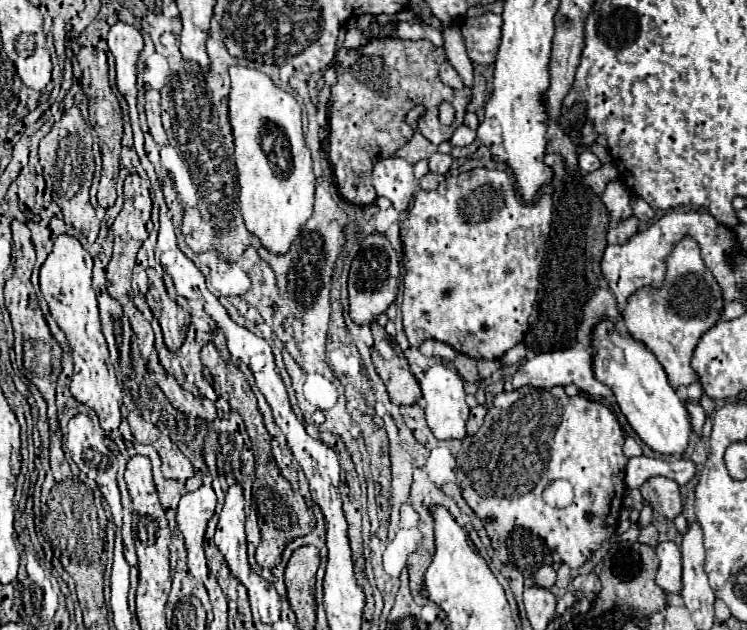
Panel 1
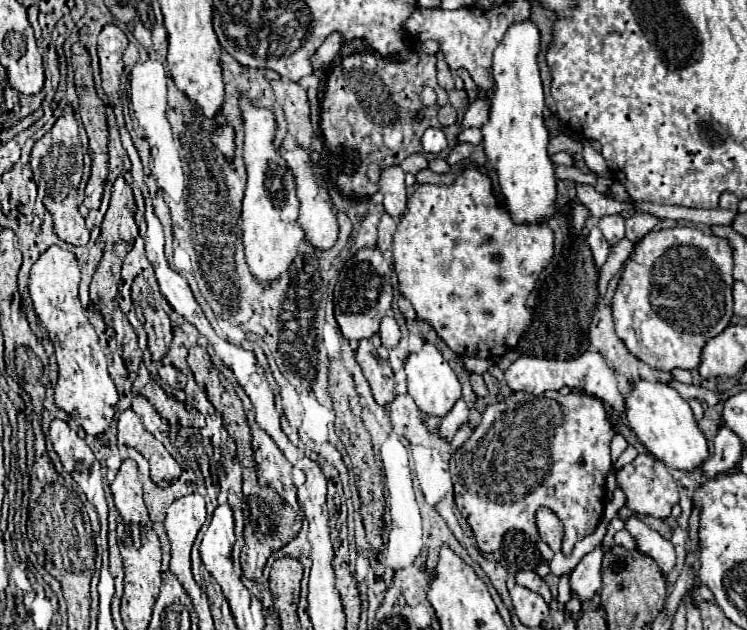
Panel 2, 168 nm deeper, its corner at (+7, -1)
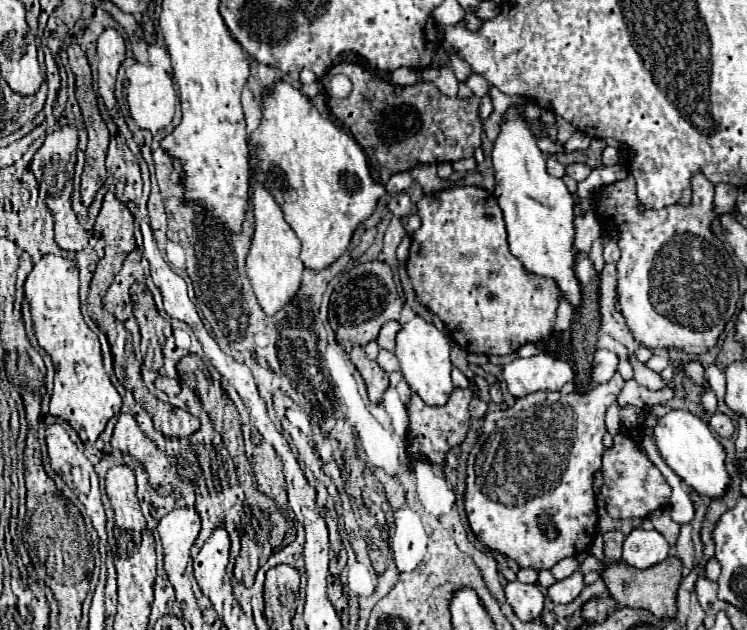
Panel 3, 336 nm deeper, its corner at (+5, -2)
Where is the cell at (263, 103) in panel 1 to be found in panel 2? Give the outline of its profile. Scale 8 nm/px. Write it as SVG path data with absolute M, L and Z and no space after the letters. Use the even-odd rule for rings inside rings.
M239 95L241 119L245 125L243 159L247 169L247 187L243 197L241 221L243 221L243 245L249 271L259 283L271 283L285 273L297 255L297 245L303 239L299 225L299 199L295 193L295 177L287 161L273 145L277 131L277 117L271 109L255 105L247 95Z

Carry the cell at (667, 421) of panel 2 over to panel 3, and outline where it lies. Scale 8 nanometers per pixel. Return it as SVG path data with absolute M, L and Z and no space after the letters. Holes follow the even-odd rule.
M671 410L667 416L659 418L655 430L655 444L667 462L667 466L697 494L709 496L709 498L723 498L729 490L731 478L725 468L725 448L717 442L713 432L705 422L701 422L699 416L691 414L689 410Z

